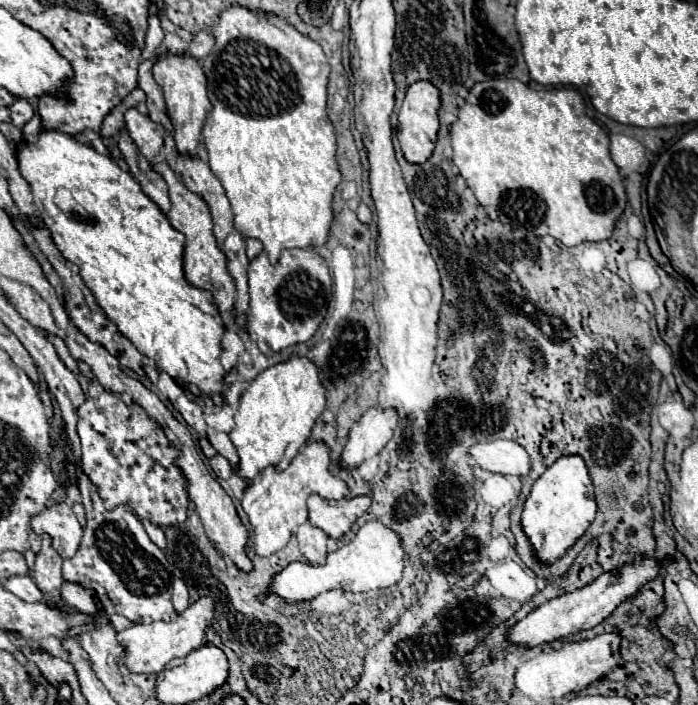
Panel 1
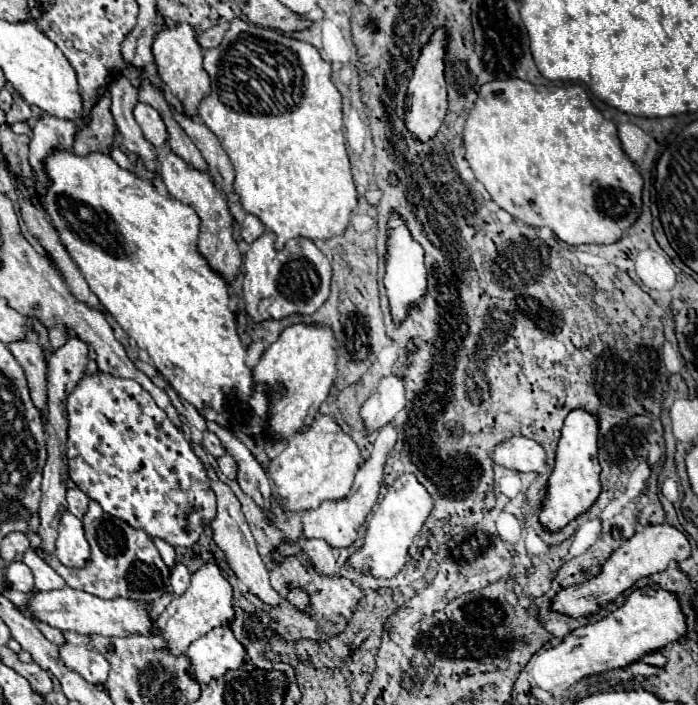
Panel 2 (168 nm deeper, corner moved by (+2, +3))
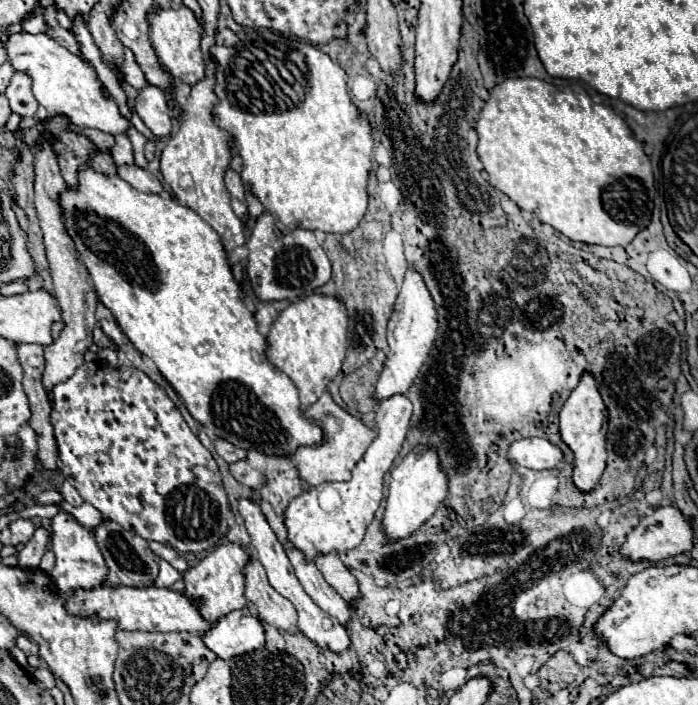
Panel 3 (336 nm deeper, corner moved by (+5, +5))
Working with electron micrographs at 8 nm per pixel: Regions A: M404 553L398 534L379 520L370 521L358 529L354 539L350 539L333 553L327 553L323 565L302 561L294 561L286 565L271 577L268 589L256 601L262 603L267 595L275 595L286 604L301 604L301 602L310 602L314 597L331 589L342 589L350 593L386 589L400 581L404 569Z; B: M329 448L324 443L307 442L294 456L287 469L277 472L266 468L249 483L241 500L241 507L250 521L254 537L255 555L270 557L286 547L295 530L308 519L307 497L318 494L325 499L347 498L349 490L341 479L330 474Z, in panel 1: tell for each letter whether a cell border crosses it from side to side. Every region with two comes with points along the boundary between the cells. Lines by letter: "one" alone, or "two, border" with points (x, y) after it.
A: one
B: one

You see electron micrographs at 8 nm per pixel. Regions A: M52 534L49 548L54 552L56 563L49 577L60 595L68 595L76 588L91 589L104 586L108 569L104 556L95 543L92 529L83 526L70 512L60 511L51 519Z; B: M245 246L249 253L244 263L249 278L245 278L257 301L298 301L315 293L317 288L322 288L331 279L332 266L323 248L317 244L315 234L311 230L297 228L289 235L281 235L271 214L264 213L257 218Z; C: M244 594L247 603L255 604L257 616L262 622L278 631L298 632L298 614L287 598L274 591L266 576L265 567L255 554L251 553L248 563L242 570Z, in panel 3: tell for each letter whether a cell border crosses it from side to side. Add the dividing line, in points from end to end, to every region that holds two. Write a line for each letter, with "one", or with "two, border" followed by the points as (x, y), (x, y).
A: one
B: one
C: one

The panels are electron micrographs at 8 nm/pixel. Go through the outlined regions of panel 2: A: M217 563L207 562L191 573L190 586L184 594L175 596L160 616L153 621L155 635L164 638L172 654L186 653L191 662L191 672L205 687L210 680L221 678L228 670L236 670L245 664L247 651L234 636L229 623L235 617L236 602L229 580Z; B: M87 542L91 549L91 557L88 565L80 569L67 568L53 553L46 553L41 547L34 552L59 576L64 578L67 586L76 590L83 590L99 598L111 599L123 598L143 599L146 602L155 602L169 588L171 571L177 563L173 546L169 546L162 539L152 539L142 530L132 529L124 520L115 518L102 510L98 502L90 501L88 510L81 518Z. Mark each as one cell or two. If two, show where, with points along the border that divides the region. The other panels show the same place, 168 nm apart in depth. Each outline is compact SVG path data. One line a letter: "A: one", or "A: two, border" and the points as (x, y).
A: two, border (228, 623), (225, 622), (210, 629), (196, 639), (185, 652)
B: two, border (153, 539), (153, 544), (162, 561), (170, 571)

